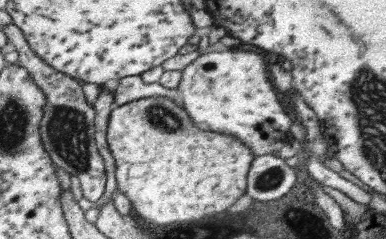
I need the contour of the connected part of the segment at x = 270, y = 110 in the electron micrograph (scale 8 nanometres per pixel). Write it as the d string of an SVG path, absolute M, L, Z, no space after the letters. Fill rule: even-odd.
M239 47L200 54L190 64L184 66L176 90L179 92L180 105L195 125L236 138L250 148L254 157L274 155L274 152L282 148L282 144L292 139L288 133L290 117L278 103L277 90L271 82L271 77L266 75L262 58L252 48Z

